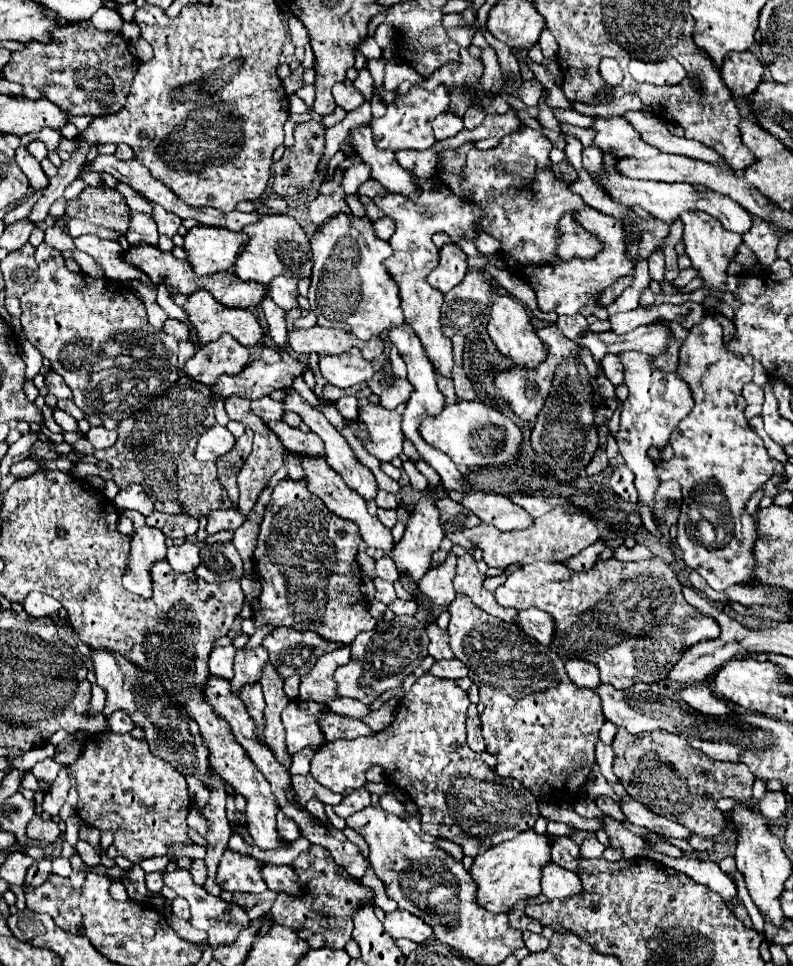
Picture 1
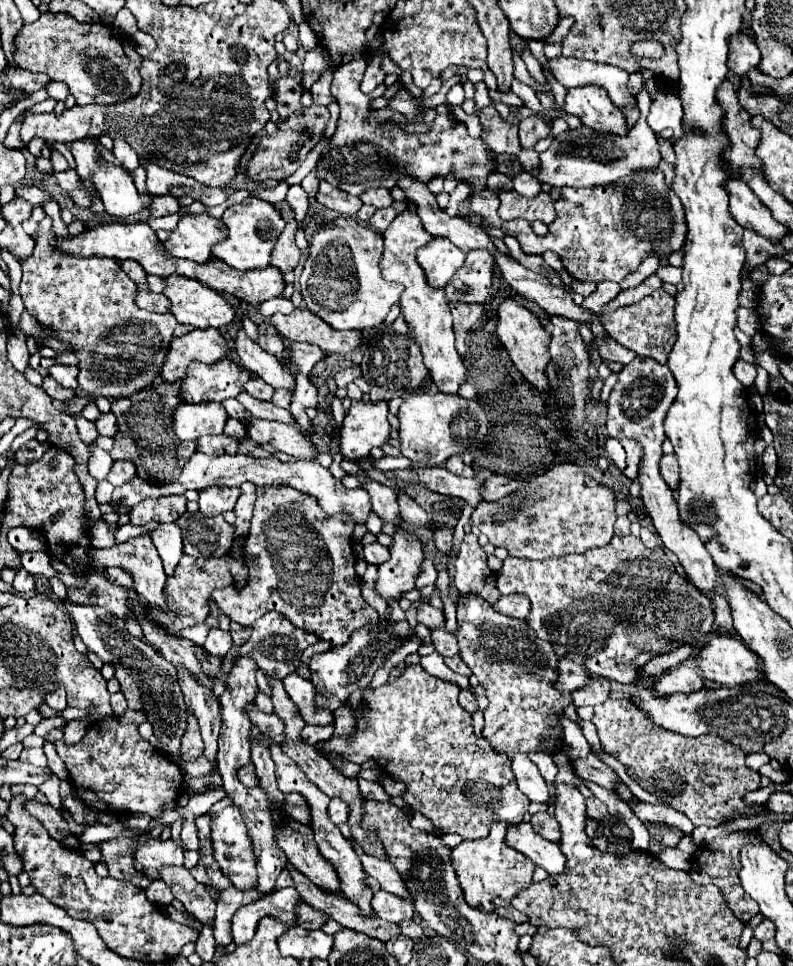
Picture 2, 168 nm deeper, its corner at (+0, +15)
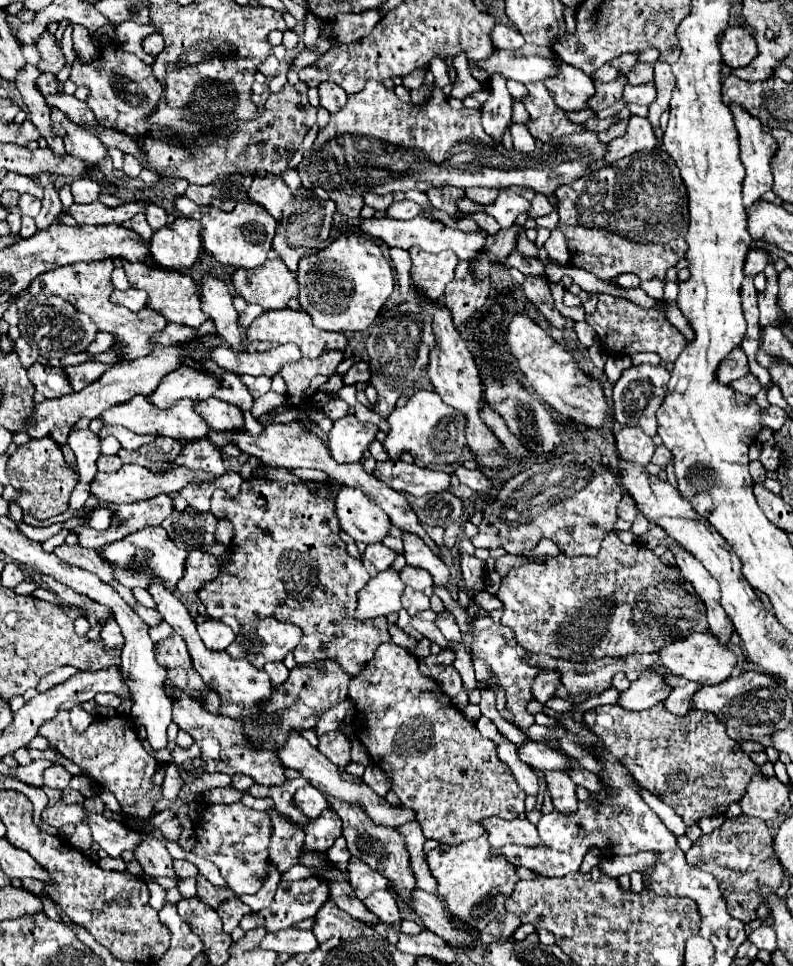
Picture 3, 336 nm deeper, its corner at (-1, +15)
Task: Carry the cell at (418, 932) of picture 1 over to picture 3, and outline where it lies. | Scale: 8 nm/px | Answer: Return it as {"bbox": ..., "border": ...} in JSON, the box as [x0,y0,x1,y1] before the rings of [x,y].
{"bbox":[365,891,401,923],"border":[[[375,891],[371,893],[365,901],[369,911],[373,911],[383,923],[395,923],[395,921],[401,921],[401,911],[399,911],[399,905],[393,897],[391,891]]]}

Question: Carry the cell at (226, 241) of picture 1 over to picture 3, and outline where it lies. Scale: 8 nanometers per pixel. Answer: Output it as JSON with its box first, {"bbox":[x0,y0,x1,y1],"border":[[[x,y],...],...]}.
{"bbox":[149,217,203,269],"border":[[[179,217],[159,229],[149,241],[151,259],[167,269],[191,267],[203,253],[199,241],[199,221]]]}

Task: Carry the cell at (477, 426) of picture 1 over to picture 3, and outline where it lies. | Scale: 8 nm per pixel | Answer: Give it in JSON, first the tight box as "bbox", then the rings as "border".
{"bbox":[383,391,467,465],"border":[[[417,391],[405,407],[395,409],[387,417],[387,423],[391,429],[383,445],[395,461],[401,453],[411,453],[413,459],[423,461],[425,465],[451,465],[461,459],[463,449],[467,447],[467,419],[463,417],[463,413],[445,405],[435,391]]]}

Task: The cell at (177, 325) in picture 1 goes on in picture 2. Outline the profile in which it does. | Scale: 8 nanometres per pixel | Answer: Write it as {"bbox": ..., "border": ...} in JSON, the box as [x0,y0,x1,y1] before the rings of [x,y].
{"bbox":[136,291,170,313],"border":[[[138,291],[136,293],[136,305],[138,307],[144,307],[148,311],[154,311],[154,313],[166,313],[170,311],[170,305],[166,301],[166,297],[162,297],[160,293],[150,293],[150,291]]]}

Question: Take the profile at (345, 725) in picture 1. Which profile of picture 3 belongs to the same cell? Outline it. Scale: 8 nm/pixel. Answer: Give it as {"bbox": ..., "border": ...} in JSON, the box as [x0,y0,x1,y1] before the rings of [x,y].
{"bbox":[265,663,289,685],"border":[[[267,663],[267,665],[265,665],[265,671],[269,673],[273,685],[283,685],[283,681],[285,681],[287,675],[289,675],[289,669],[287,669],[283,663]]]}

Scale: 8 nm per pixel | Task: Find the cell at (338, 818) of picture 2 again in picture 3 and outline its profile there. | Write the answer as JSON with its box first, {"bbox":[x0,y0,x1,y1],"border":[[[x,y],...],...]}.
{"bbox":[305,809,341,853],"border":[[[325,809],[315,821],[305,827],[305,849],[325,853],[341,835],[341,819],[333,809]]]}

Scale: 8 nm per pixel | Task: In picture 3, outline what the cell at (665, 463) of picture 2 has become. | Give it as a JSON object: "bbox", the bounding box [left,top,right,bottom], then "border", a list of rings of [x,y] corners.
{"bbox":[651,445,671,473],"border":[[[663,445],[657,447],[657,451],[655,451],[651,463],[655,463],[655,465],[661,469],[661,473],[665,473],[667,467],[671,465],[671,451],[669,451],[667,447],[663,447]]]}

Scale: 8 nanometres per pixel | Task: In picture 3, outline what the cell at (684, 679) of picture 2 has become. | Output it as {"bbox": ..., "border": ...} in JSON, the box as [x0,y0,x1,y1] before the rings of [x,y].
{"bbox":[619,669,673,711],"border":[[[651,669],[643,673],[639,679],[635,679],[631,687],[621,693],[619,705],[623,705],[625,709],[633,709],[633,711],[651,709],[657,703],[665,703],[671,691],[673,687],[667,683],[665,675]]]}

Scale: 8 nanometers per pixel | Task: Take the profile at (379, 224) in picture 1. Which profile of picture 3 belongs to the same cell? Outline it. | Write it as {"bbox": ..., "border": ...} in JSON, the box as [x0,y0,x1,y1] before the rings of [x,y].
{"bbox":[385,201,421,219],"border":[[[395,201],[391,207],[385,211],[385,217],[395,217],[395,219],[411,219],[421,213],[421,207],[415,201]]]}

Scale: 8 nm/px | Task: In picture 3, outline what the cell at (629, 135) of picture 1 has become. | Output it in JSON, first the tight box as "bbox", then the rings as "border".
{"bbox":[545,65,595,111],"border":[[[565,65],[561,69],[561,77],[553,77],[549,81],[545,81],[551,97],[555,99],[555,103],[563,109],[563,111],[581,111],[581,109],[589,109],[587,101],[595,95],[595,85],[593,79],[589,75],[585,75],[583,71]]]}

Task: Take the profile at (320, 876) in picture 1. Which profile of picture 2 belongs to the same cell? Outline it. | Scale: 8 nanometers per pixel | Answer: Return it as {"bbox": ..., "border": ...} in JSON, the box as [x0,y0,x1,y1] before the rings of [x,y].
{"bbox":[298,901,328,929],"border":[[[304,901],[298,905],[298,925],[302,929],[320,929],[320,925],[326,919],[328,917],[322,917],[322,913],[318,913],[316,909],[310,909],[310,905],[306,905]]]}

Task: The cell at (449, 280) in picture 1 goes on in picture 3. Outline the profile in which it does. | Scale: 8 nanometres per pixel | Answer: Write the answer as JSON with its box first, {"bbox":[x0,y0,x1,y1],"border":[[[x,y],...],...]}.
{"bbox":[409,249,459,299],"border":[[[409,249],[411,255],[411,279],[413,285],[423,287],[431,299],[441,299],[447,283],[453,277],[459,257],[455,253],[427,253],[423,249]]]}

